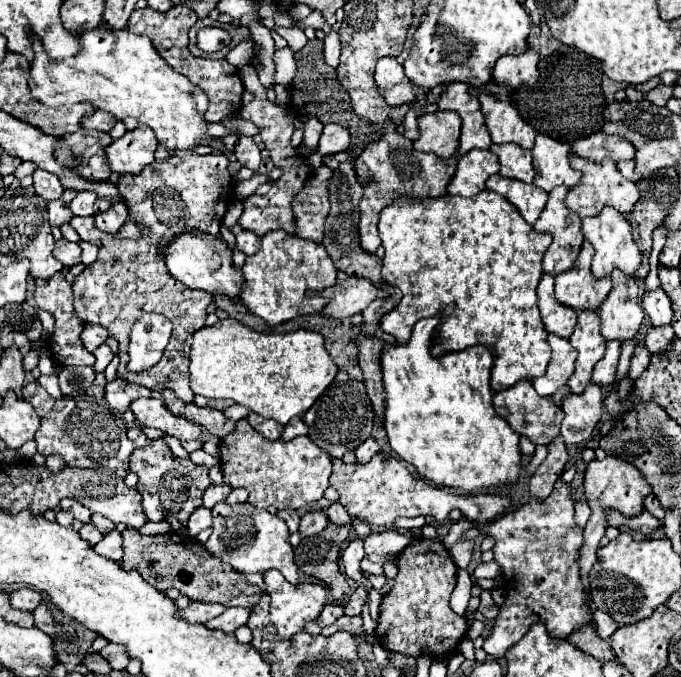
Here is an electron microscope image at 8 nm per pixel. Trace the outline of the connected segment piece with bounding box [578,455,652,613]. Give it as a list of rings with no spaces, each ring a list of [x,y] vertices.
[[[604,457],[602,461],[600,459],[592,459],[586,467],[586,473],[584,473],[584,491],[586,491],[586,497],[588,497],[588,505],[592,509],[592,515],[584,527],[584,545],[580,547],[580,557],[578,557],[578,565],[580,565],[580,575],[582,575],[582,585],[586,587],[586,605],[588,605],[588,611],[592,613],[590,609],[590,593],[588,593],[588,573],[594,565],[594,559],[596,559],[596,549],[600,547],[600,539],[604,537],[604,529],[608,527],[606,521],[604,521],[604,511],[606,509],[616,509],[628,517],[632,515],[638,515],[644,505],[644,497],[648,493],[652,493],[652,487],[650,483],[640,475],[640,471],[628,463],[626,459],[622,457]]]

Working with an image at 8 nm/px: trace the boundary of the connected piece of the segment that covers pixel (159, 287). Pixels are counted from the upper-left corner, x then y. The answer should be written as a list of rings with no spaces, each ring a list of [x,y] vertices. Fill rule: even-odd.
[[[190,151],[188,155],[170,155],[162,161],[154,161],[150,167],[144,167],[142,173],[138,175],[122,175],[118,181],[120,187],[120,195],[128,201],[130,205],[130,217],[128,223],[122,225],[122,229],[116,235],[106,235],[102,231],[98,231],[94,216],[73,216],[70,225],[78,231],[82,241],[94,243],[98,247],[98,259],[88,265],[82,275],[78,275],[72,283],[72,291],[74,291],[74,309],[78,319],[82,319],[82,323],[98,323],[102,327],[106,327],[110,331],[110,337],[118,339],[120,343],[120,365],[118,365],[118,373],[136,385],[144,385],[150,391],[162,391],[162,389],[172,389],[182,401],[190,403],[194,399],[194,393],[188,387],[188,355],[190,355],[190,343],[192,343],[192,335],[194,331],[204,327],[206,321],[206,307],[212,303],[212,295],[206,291],[194,291],[190,287],[186,287],[184,283],[176,281],[168,271],[166,265],[162,261],[162,257],[156,251],[156,245],[160,239],[172,239],[174,235],[178,235],[180,231],[188,231],[188,229],[196,229],[196,231],[206,231],[210,235],[220,235],[220,225],[222,225],[222,217],[228,209],[228,201],[230,201],[230,193],[232,193],[232,177],[228,173],[228,157],[226,155],[198,155],[194,151]],[[144,313],[162,313],[170,319],[170,323],[174,325],[172,329],[172,337],[170,343],[162,355],[162,359],[150,367],[150,371],[140,371],[138,375],[134,375],[132,371],[126,371],[126,347],[130,343],[130,327],[134,327],[134,323],[144,315]]]

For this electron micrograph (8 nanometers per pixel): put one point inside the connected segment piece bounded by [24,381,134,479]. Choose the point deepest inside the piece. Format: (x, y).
(84, 433)

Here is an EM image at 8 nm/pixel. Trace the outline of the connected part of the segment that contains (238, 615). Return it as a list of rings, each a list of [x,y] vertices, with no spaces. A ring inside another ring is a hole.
[[[228,607],[220,617],[208,621],[206,627],[218,629],[218,631],[224,631],[224,633],[234,633],[238,627],[248,623],[248,617],[250,617],[250,609],[246,609],[246,607]]]

